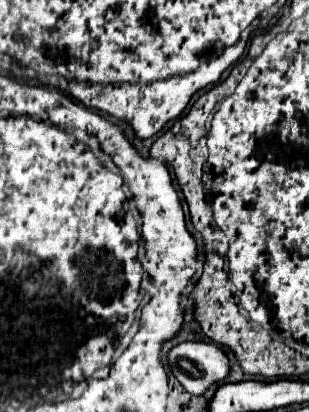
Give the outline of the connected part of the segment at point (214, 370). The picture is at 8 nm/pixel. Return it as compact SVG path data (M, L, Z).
M183 342L167 358L175 378L195 396L205 394L215 384L223 384L229 374L227 352L209 342Z

